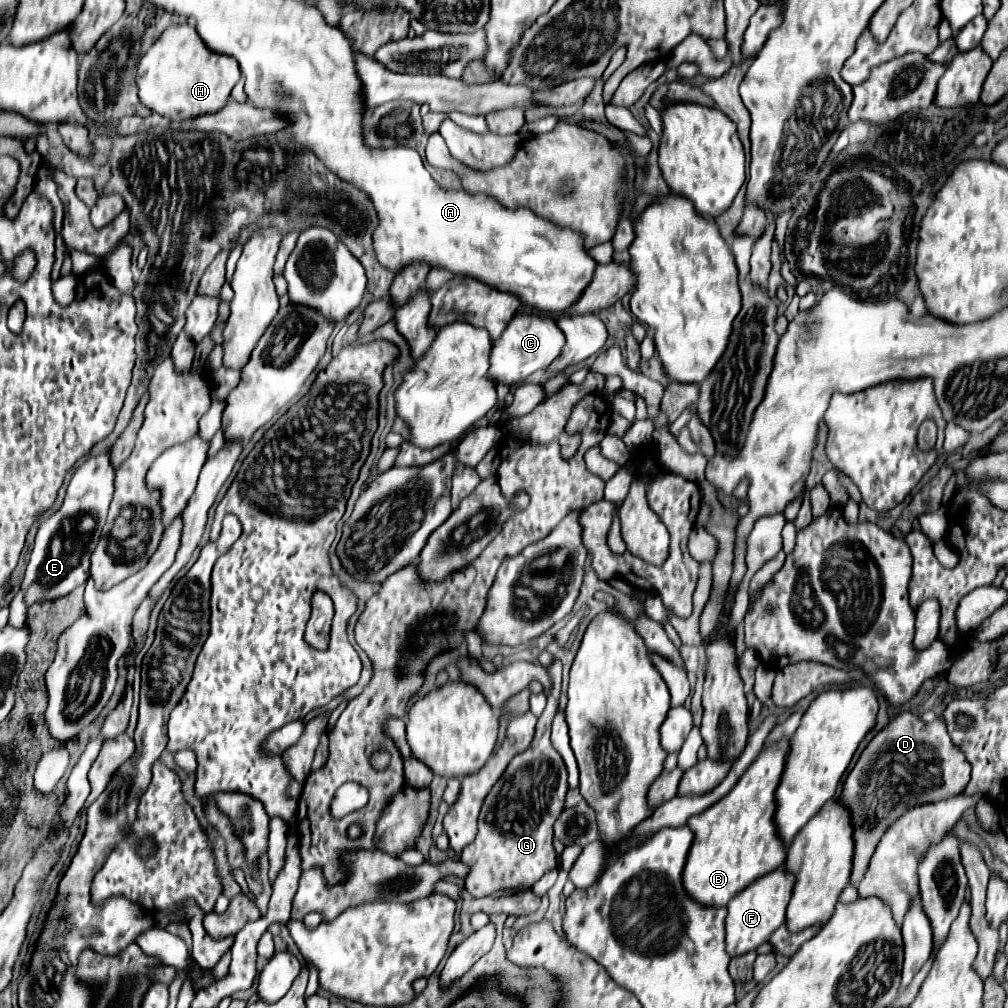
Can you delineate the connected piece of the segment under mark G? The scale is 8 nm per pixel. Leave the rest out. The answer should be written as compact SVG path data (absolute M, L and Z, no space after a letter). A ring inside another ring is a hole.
M556 658L546 670L552 686L548 694L548 706L536 724L536 736L530 748L508 764L502 778L486 796L482 806L484 820L478 824L478 836L460 854L460 860L470 868L466 876L466 890L472 896L490 896L500 890L526 892L546 870L556 866L552 826L564 808L564 796L568 792L564 760L550 742L550 726L558 712L560 698L560 660ZM490 812L494 812L492 820L488 820Z

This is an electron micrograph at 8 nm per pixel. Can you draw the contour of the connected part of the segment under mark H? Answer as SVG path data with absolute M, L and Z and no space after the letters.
M182 24L166 28L152 48L142 56L136 82L138 96L144 106L170 118L172 122L178 122L186 120L186 116L198 116L200 112L224 108L240 76L240 66L232 56L212 52L192 24Z

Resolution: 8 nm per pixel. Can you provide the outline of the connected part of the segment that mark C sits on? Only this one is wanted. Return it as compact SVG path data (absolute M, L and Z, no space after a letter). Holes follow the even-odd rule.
M514 316L512 322L506 326L502 336L492 344L490 354L490 370L488 376L494 382L502 384L522 384L532 372L546 368L562 350L564 336L562 330L556 328L554 320L542 320L538 316ZM510 380L522 380L522 382L510 382Z

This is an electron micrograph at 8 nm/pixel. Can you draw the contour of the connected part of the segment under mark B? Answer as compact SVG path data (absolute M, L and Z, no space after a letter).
M788 740L764 748L722 800L688 820L694 842L682 872L682 884L694 902L724 908L754 880L784 864L786 848L774 832L774 788L778 786L786 752Z

